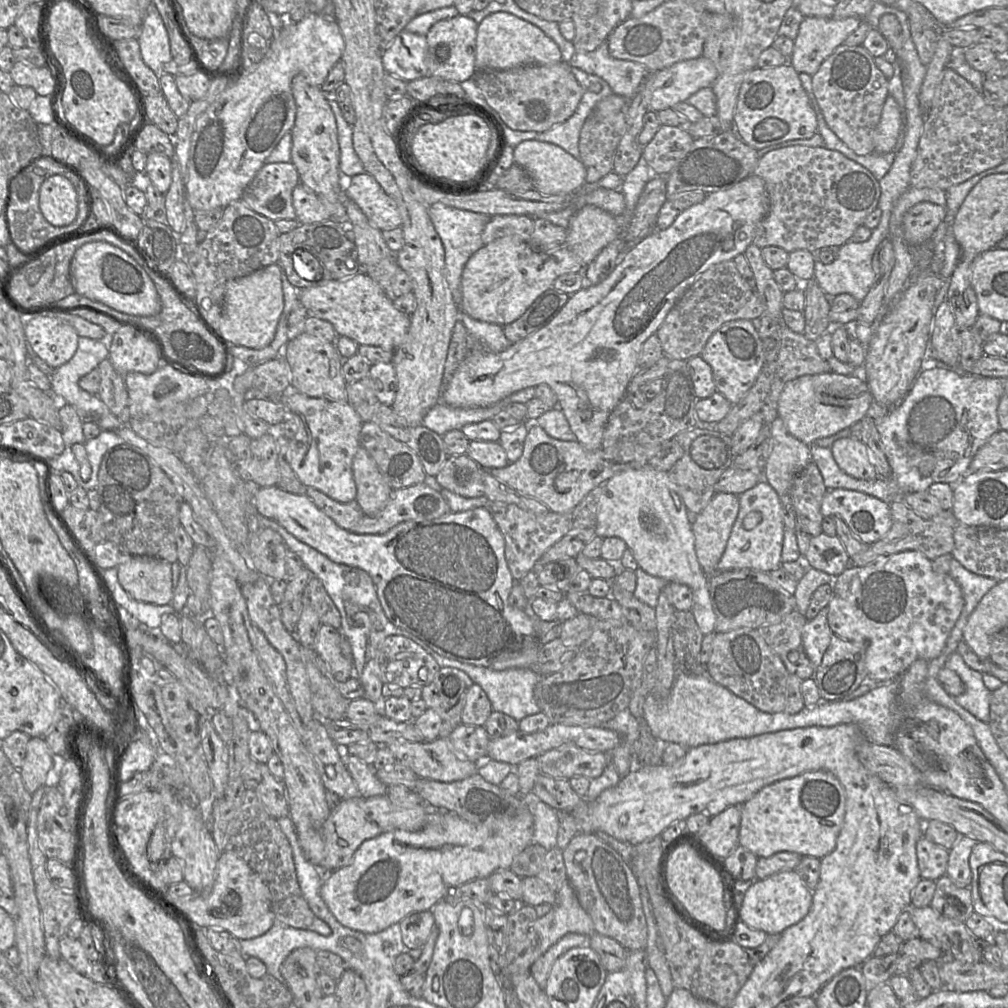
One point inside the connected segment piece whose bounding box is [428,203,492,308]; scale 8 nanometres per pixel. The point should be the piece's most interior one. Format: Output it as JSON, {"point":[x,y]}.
{"point":[460,231]}

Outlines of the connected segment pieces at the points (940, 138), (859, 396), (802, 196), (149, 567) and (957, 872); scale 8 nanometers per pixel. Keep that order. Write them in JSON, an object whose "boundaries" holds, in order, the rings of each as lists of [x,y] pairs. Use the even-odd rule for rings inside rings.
{"boundaries":[[[[952,69],[944,71],[928,111],[917,156],[910,171],[909,187],[947,190],[1003,162],[1007,114],[987,104],[980,91]]],[[[834,372],[804,375],[785,384],[778,400],[778,415],[792,436],[810,446],[819,438],[833,435],[859,422],[868,415],[873,402],[874,399],[869,386],[862,377]]],[[[788,146],[772,150],[759,158],[753,175],[760,177],[764,181],[770,199],[769,211],[757,226],[752,241],[752,244],[760,249],[767,246],[776,246],[790,253],[798,249],[813,252],[831,246],[840,247],[850,241],[852,234],[859,226],[863,225],[863,221],[867,215],[877,208],[880,197],[879,180],[877,180],[867,169],[846,158],[840,152],[829,150],[825,147]]],[[[123,557],[117,567],[124,590],[135,600],[154,605],[170,604],[173,598],[172,564],[147,557]]],[[[960,836],[948,851],[949,857],[945,875],[960,888],[969,888],[972,880],[969,857],[977,842],[966,836]]]]}

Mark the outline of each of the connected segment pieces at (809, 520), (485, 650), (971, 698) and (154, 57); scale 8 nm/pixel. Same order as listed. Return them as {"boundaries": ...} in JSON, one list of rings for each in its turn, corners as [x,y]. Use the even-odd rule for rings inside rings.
{"boundaries":[[[[810,461],[794,478],[789,492],[797,519],[810,536],[822,533],[822,501],[828,488],[817,465]]],[[[277,485],[260,487],[255,493],[254,505],[261,515],[275,520],[298,540],[315,548],[329,557],[332,561],[366,571],[375,584],[377,596],[387,618],[395,626],[406,630],[423,640],[430,648],[441,656],[470,665],[486,667],[495,671],[502,671],[510,668],[529,668],[536,673],[538,652],[542,646],[534,629],[534,623],[536,620],[529,616],[525,609],[515,608],[508,602],[508,597],[515,580],[506,562],[504,537],[493,519],[491,512],[487,508],[478,507],[462,512],[450,511],[448,514],[429,521],[407,520],[398,523],[385,533],[369,534],[356,533],[352,530],[340,527],[306,494],[289,493]]],[[[958,652],[948,657],[945,667],[955,671],[965,685],[965,691],[953,697],[955,701],[975,718],[987,723],[991,691],[983,683],[983,674],[971,669]]],[[[153,2],[148,7],[137,39],[145,64],[159,76],[163,66],[172,60],[172,55],[168,32]]]]}

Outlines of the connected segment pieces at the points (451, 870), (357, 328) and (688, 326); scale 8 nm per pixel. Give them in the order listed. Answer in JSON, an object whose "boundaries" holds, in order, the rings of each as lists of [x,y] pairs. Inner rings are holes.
{"boundaries":[[[[432,809],[428,823],[418,831],[397,829],[364,841],[348,865],[325,876],[320,894],[339,924],[365,934],[375,934],[399,924],[409,914],[430,911],[453,888],[508,869],[513,859],[533,842],[533,834],[534,817],[529,809],[515,816],[490,818],[481,823],[469,822],[455,812]]],[[[365,272],[299,289],[298,296],[308,316],[329,321],[338,336],[349,337],[359,345],[378,346],[394,352],[403,343],[410,327],[411,316],[399,311],[393,300]]],[[[733,260],[723,261],[711,266],[686,290],[682,297],[668,312],[656,331],[663,352],[670,359],[689,360],[699,356],[712,334],[724,323],[736,319],[758,319],[764,314],[764,306],[757,293],[751,289],[736,268]]]]}

